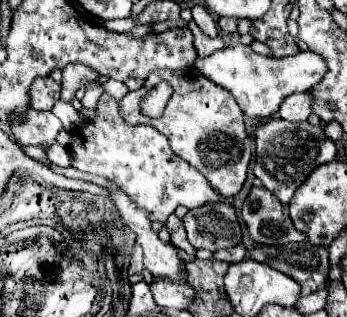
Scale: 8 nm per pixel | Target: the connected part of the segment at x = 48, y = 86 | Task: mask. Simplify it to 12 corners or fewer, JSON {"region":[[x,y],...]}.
{"region":[[37,78],[29,88],[29,106],[51,110],[61,86],[53,78]]}

